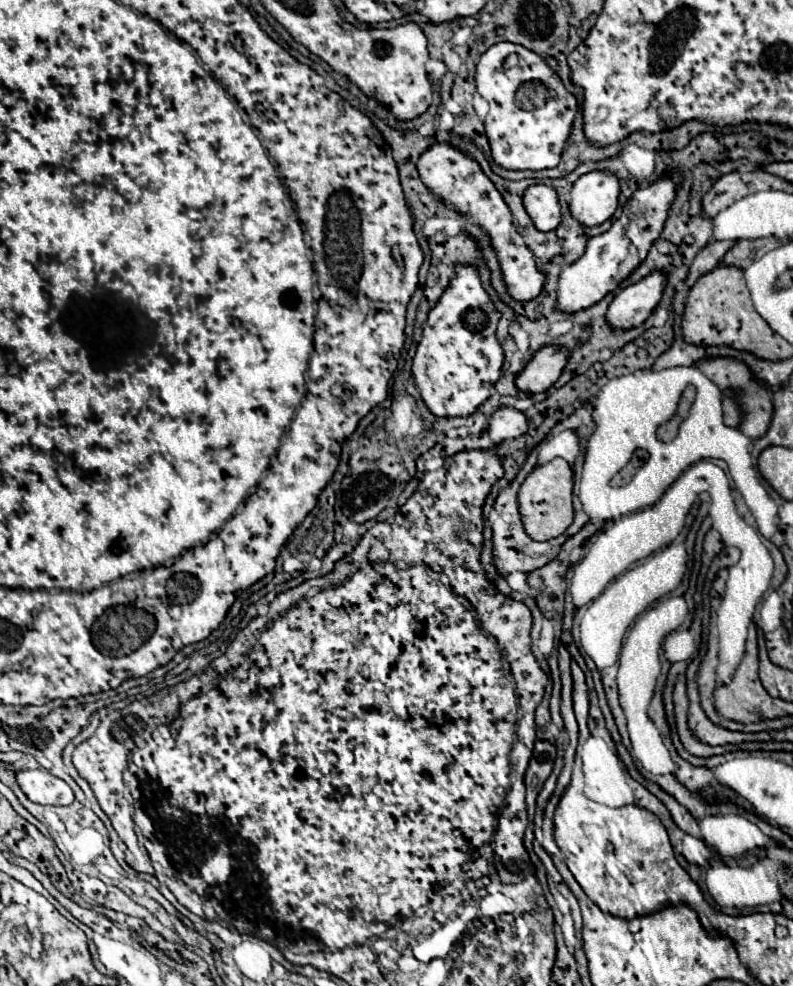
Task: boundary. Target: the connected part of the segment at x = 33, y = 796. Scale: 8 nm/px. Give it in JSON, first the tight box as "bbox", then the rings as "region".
{"bbox":[16,769,74,805],"region":[[[44,769],[36,771],[18,771],[16,773],[20,789],[26,797],[40,805],[70,805],[74,801],[74,793],[68,783],[54,777]]]}

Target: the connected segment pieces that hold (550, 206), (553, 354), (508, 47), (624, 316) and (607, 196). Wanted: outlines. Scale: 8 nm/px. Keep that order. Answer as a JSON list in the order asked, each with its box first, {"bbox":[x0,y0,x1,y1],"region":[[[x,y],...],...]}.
[{"bbox":[524,185,560,231],"region":[[[532,185],[524,191],[524,209],[532,217],[536,229],[552,231],[560,225],[558,193],[548,185]]]},{"bbox":[514,345,568,393],"region":[[[544,345],[526,363],[522,373],[516,377],[514,385],[526,393],[542,393],[556,383],[566,361],[568,361],[568,353],[562,347]]]},{"bbox":[476,41,578,171],"region":[[[508,41],[492,45],[476,65],[476,89],[490,105],[484,127],[496,165],[524,171],[550,169],[560,163],[578,103],[540,55]]]},{"bbox":[608,271,664,329],"region":[[[654,271],[640,283],[622,289],[608,307],[608,325],[612,329],[634,329],[642,325],[662,297],[664,279],[662,273]]]},{"bbox":[570,171,620,227],"region":[[[590,171],[582,175],[570,191],[570,213],[584,225],[594,227],[608,221],[618,207],[620,183],[614,175],[602,171]]]}]

